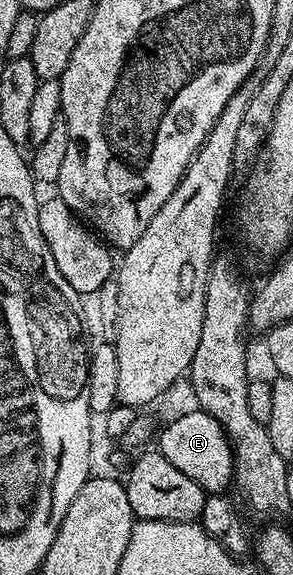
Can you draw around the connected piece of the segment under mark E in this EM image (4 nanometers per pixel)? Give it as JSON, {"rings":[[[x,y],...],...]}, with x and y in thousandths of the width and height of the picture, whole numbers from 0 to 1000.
{"rings":[[[693,711],[662,715],[659,720],[631,722],[621,729],[563,737],[539,753],[539,786],[608,819],[625,819],[631,826],[648,826],[662,840],[676,840],[696,849],[700,859],[751,861],[768,856],[765,850],[795,842],[792,826],[792,774],[778,767],[765,744],[713,718]]]}

